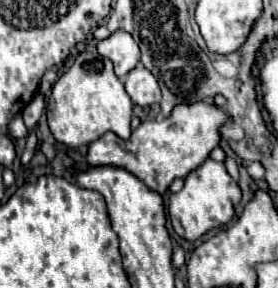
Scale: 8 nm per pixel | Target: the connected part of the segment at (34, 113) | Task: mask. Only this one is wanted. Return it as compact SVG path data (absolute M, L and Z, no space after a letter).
M37 93L34 99L23 109L22 118L28 130L35 127L45 110L44 95Z

